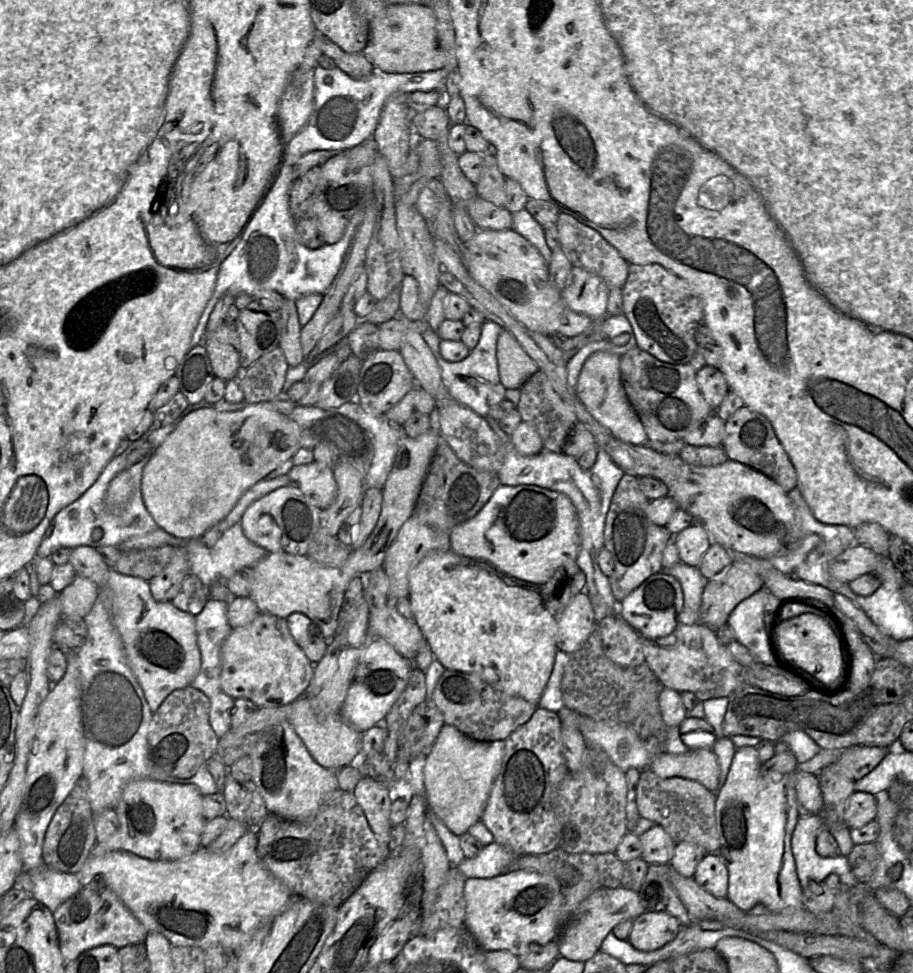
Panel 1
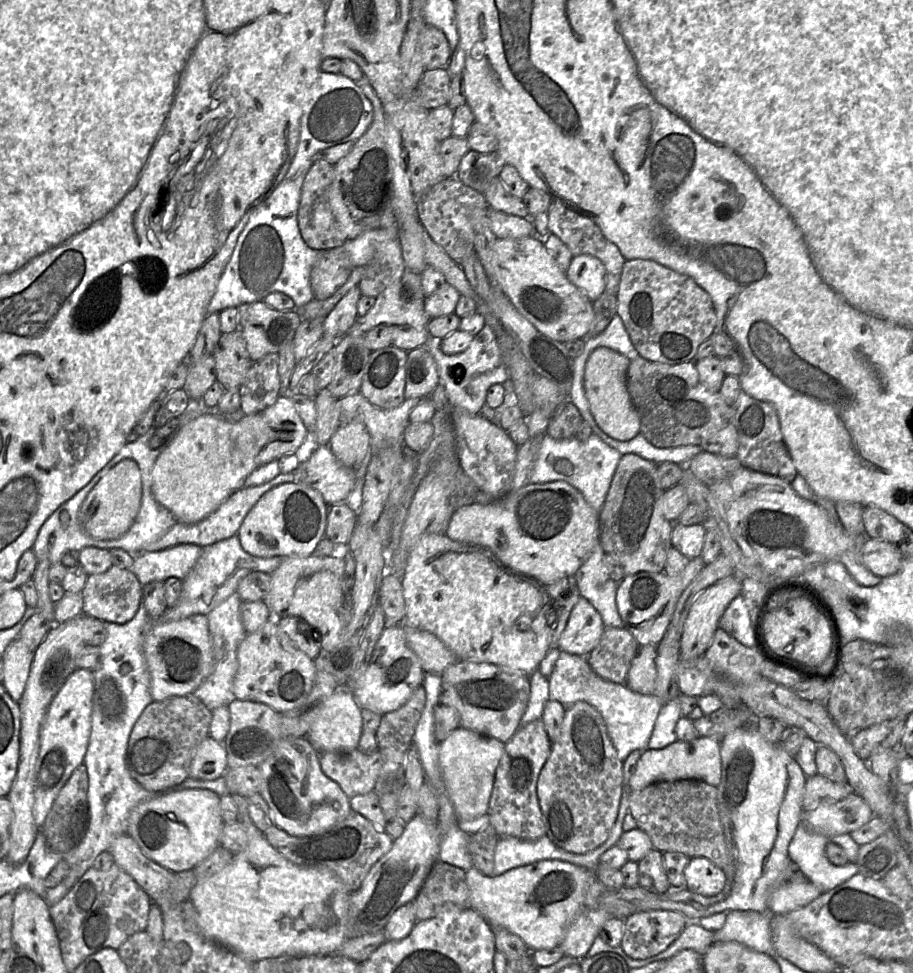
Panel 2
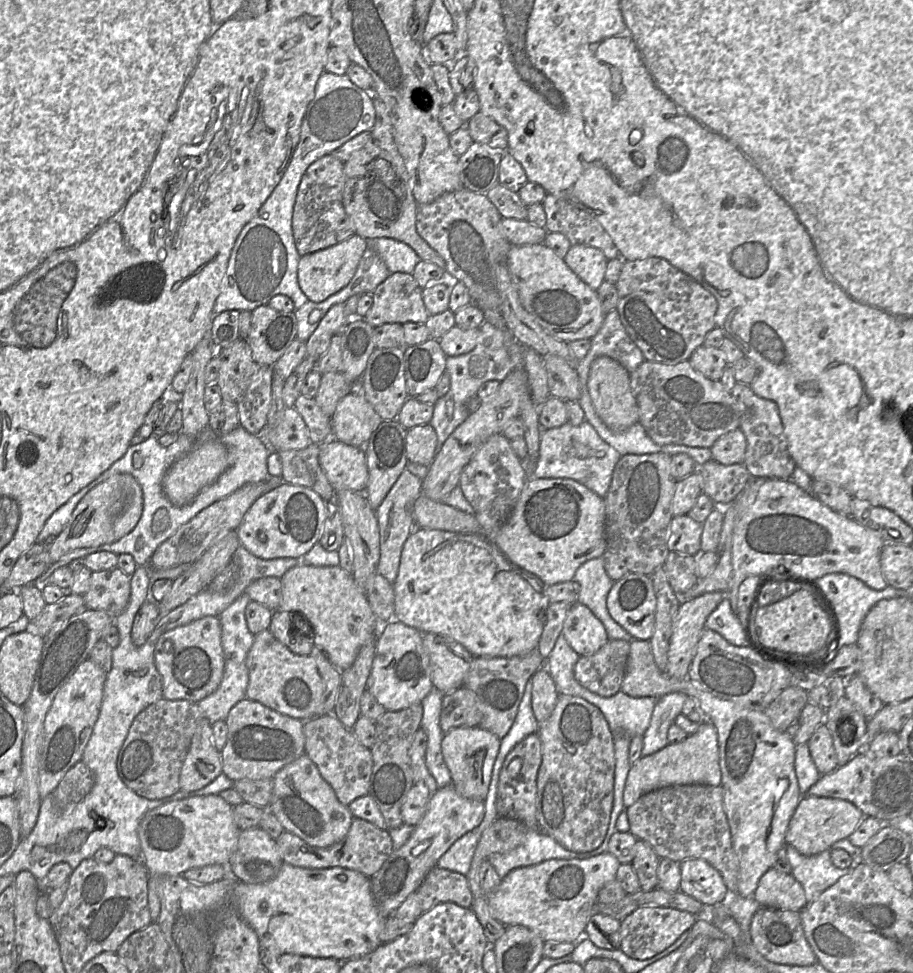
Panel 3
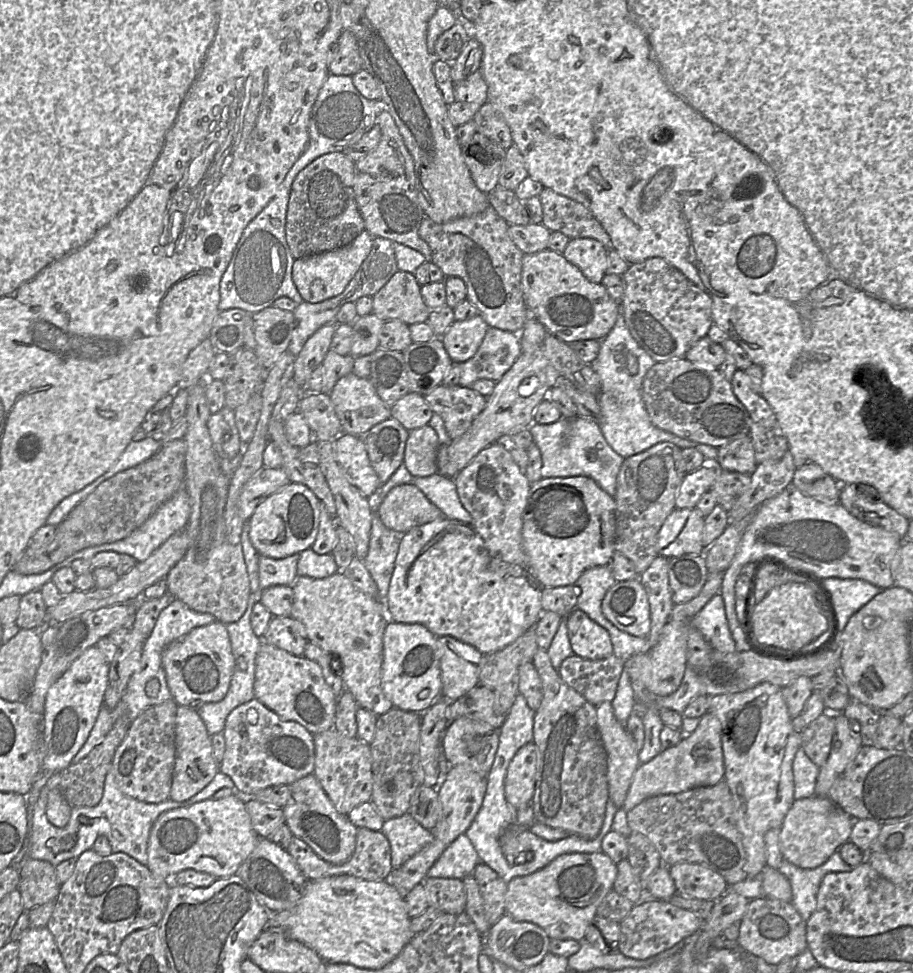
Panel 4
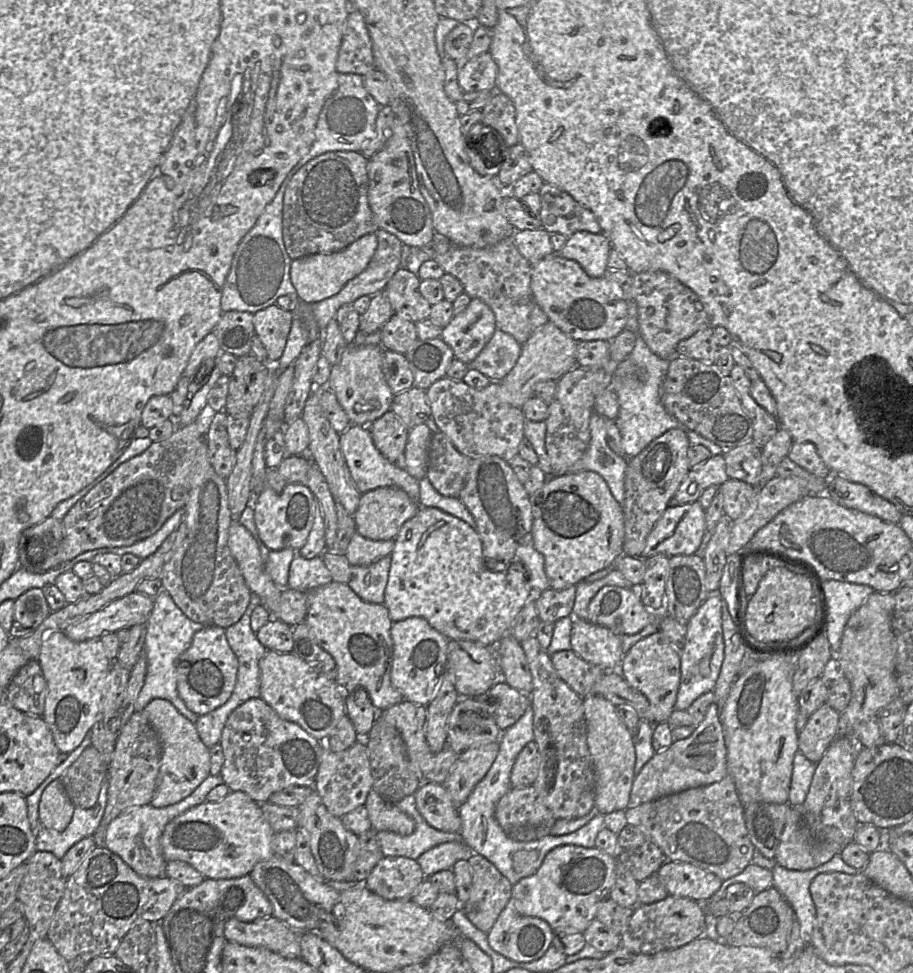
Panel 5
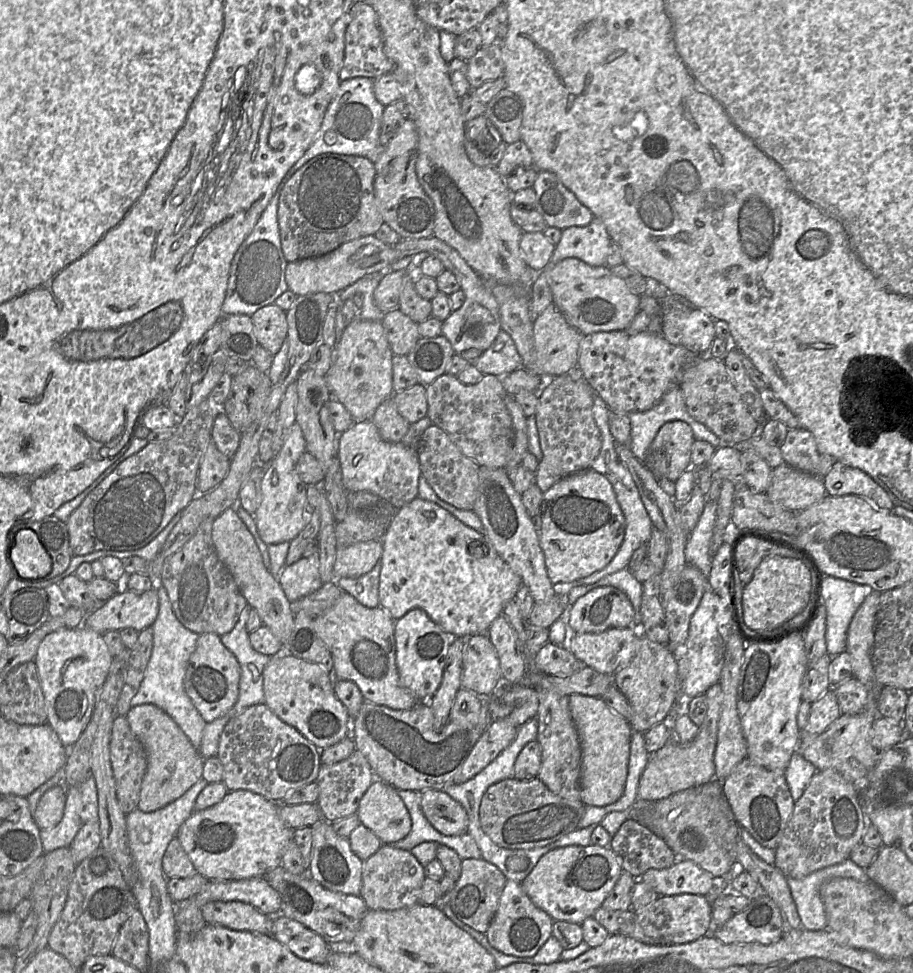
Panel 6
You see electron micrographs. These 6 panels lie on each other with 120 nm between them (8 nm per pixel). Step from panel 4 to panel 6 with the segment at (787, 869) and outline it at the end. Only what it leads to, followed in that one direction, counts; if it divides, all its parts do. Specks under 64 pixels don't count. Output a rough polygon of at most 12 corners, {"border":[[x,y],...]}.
{"border":[[850,858],[787,878],[803,929],[826,929],[820,888],[836,877],[870,881]]}

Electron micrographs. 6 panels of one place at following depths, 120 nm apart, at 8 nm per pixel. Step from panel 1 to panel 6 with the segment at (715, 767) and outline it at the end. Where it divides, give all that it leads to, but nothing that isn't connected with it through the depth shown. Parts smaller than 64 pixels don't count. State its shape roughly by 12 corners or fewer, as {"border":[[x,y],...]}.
{"border":[[704,696],[707,713],[688,743],[669,739],[651,754],[637,800],[660,800],[715,778],[723,699]]}

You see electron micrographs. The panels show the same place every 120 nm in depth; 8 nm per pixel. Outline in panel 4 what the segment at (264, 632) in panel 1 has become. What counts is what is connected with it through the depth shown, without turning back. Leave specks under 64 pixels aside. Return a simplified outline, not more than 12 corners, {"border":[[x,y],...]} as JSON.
{"border":[[262,640],[254,696],[311,734],[338,697],[319,665]]}

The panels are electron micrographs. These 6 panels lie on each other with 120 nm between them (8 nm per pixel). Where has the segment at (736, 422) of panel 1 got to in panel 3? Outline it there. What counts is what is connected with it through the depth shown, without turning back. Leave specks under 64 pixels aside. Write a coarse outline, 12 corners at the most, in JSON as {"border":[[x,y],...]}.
{"border":[[731,390],[751,478],[791,479],[796,464],[775,402]]}

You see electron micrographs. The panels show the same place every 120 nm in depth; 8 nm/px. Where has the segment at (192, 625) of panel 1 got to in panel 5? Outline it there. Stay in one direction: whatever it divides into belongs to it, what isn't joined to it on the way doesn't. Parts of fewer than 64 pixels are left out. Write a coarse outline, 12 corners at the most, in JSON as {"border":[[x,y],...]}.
{"border":[[205,626],[175,662],[189,710],[207,714],[234,690],[225,629]]}

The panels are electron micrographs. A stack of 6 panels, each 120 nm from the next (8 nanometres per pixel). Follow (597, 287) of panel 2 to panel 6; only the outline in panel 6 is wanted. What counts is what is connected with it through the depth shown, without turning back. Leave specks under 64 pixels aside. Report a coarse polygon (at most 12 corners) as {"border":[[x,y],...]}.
{"border":[[604,223],[562,230],[550,264],[577,258],[604,266],[611,244]]}

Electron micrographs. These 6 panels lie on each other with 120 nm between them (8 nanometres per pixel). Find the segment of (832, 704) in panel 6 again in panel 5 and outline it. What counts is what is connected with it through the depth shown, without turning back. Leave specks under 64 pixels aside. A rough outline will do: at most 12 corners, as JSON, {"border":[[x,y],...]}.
{"border":[[827,703],[798,732],[798,750],[818,763],[841,734],[841,713]]}

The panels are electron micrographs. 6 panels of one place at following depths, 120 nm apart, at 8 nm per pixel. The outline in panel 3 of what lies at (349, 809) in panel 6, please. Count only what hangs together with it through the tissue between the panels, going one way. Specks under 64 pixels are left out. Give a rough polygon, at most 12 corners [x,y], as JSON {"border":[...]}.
{"border":[[333,715],[303,723],[305,754],[348,806],[369,793],[370,750]]}

